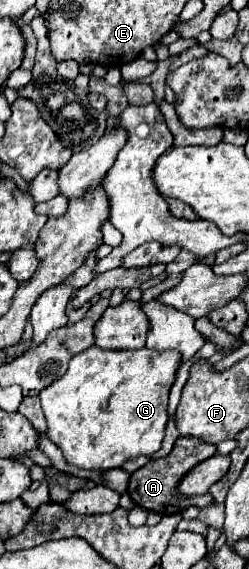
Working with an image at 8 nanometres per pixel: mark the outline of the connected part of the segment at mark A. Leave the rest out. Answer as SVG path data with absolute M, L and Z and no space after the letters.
M179 437L173 451L163 457L163 459L157 459L157 461L149 461L145 467L137 469L133 475L131 475L131 481L129 481L129 489L127 493L133 497L133 501L147 509L147 511L155 511L155 513L163 513L163 515L171 515L173 513L173 505L177 505L177 509L185 509L189 506L196 506L204 508L213 505L213 497L206 493L204 495L196 495L192 497L186 497L177 493L177 483L179 479L191 469L195 467L197 463L201 463L203 459L211 457L215 453L215 445L207 445L199 439L189 439L189 437Z

